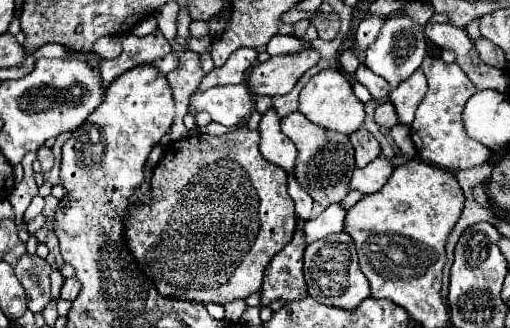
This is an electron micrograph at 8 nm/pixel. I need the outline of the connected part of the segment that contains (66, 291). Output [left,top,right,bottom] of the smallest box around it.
[61,278,81,300]

